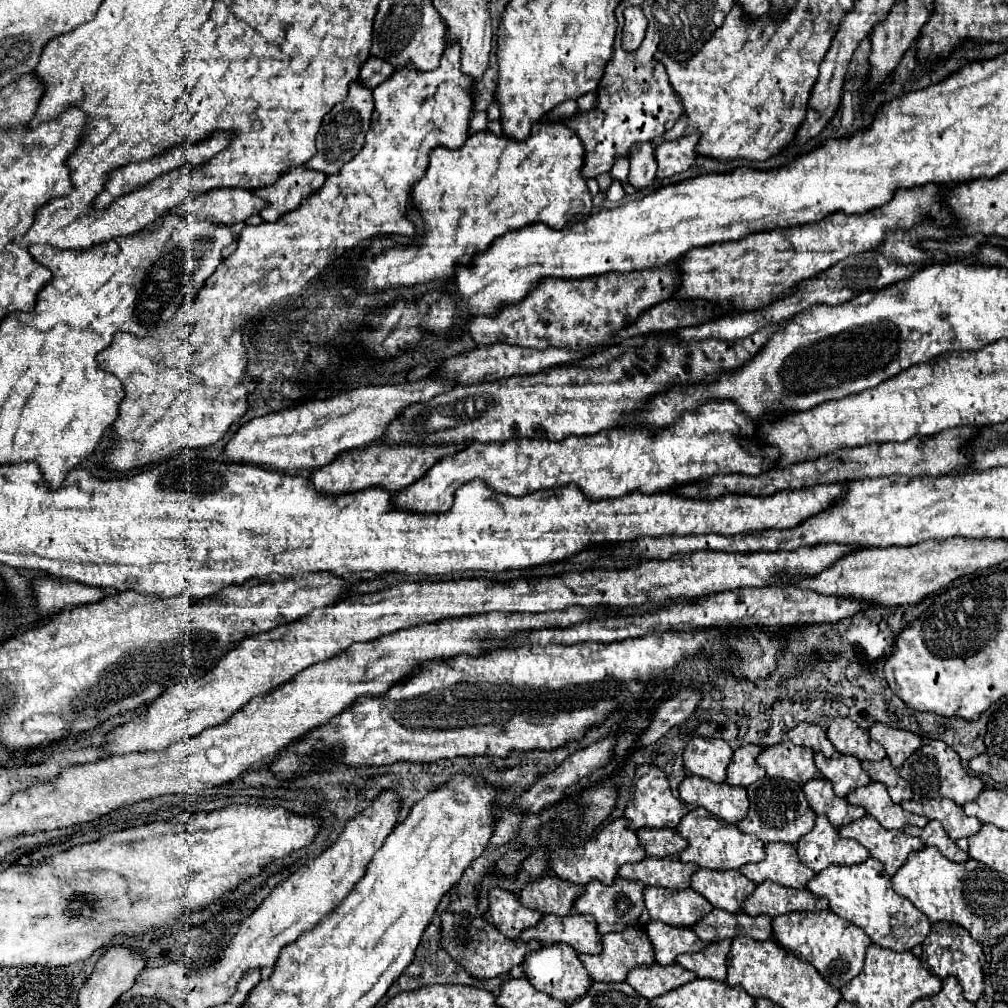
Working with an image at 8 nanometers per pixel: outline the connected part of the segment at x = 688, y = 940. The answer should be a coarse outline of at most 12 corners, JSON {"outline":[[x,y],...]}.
{"outline":[[649,921],[655,961],[675,963],[705,945],[693,929]]}

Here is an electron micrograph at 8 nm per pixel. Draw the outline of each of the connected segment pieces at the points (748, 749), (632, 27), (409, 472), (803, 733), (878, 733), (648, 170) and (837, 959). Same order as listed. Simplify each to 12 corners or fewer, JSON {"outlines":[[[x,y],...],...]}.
{"outlines":[[[759,745],[733,753],[727,783],[747,787],[765,777],[757,765]],[[639,7],[623,11],[623,49],[635,51],[647,29]],[[373,441],[313,473],[317,491],[403,491],[465,447]],[[799,723],[787,733],[793,745],[835,753],[827,733],[819,725]],[[883,723],[869,729],[873,741],[885,747],[893,767],[923,745],[911,731]],[[651,143],[633,145],[629,183],[651,187],[657,161]],[[829,909],[779,915],[781,947],[841,989],[871,939]]]}

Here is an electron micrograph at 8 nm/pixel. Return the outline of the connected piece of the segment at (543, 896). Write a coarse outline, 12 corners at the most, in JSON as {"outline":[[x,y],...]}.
{"outline":[[555,875],[525,885],[521,905],[543,915],[569,915],[585,889]]}

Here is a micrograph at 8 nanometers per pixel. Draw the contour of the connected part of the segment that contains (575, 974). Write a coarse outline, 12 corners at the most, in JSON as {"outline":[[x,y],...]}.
{"outline":[[565,943],[529,953],[523,969],[537,991],[573,1003],[593,979]]}

